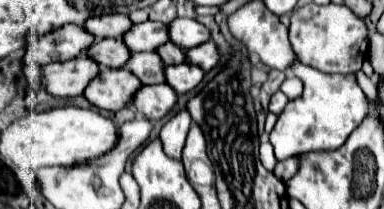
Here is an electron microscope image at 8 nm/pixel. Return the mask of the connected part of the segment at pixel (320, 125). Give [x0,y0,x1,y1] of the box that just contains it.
[271,60,367,160]

